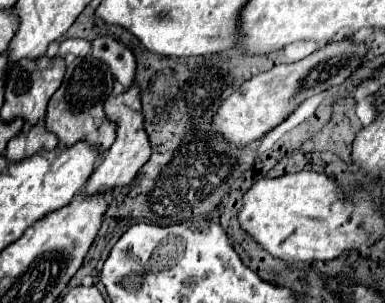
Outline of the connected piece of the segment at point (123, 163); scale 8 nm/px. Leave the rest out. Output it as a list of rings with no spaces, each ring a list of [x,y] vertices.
[[[133,83],[127,91],[123,91],[119,95],[109,95],[105,101],[105,113],[109,115],[109,119],[113,119],[117,123],[117,139],[111,145],[111,149],[107,149],[103,153],[97,169],[89,177],[85,191],[83,191],[85,195],[95,195],[99,189],[113,191],[115,187],[129,185],[133,181],[133,177],[137,175],[137,171],[149,161],[149,155],[151,155],[151,143],[149,143],[149,137],[143,127],[143,109],[141,109],[141,97],[139,97],[137,83]]]

